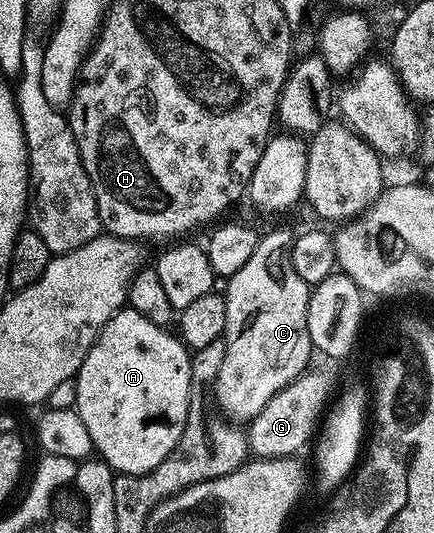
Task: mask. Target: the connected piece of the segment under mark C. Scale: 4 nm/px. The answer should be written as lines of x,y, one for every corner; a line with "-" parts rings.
274,229
265,238
259,240
256,251
252,251
252,259
236,271
225,282
224,296
228,307
226,332
224,340
224,363
220,363
220,371
212,386
212,397
230,417
249,423
256,414
270,402
286,385
303,376
307,372
306,364
310,361
312,346
308,335
308,303
311,286
296,275
290,262
290,247
294,244
295,234
286,229

